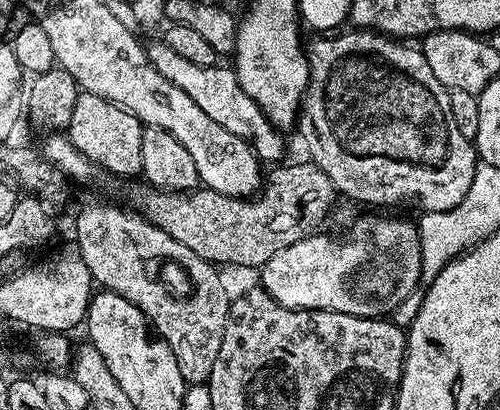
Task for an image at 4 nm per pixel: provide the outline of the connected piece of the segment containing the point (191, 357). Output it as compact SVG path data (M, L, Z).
M91 201L75 217L75 241L79 258L89 267L92 282L108 293L116 293L140 309L161 340L173 351L183 380L188 385L201 385L211 380L213 363L217 363L217 351L221 351L221 339L225 335L227 312L232 298L219 278L220 270L212 262L201 259L185 243L177 243L173 235L165 235L161 227L149 223L143 214L110 205L107 201Z

